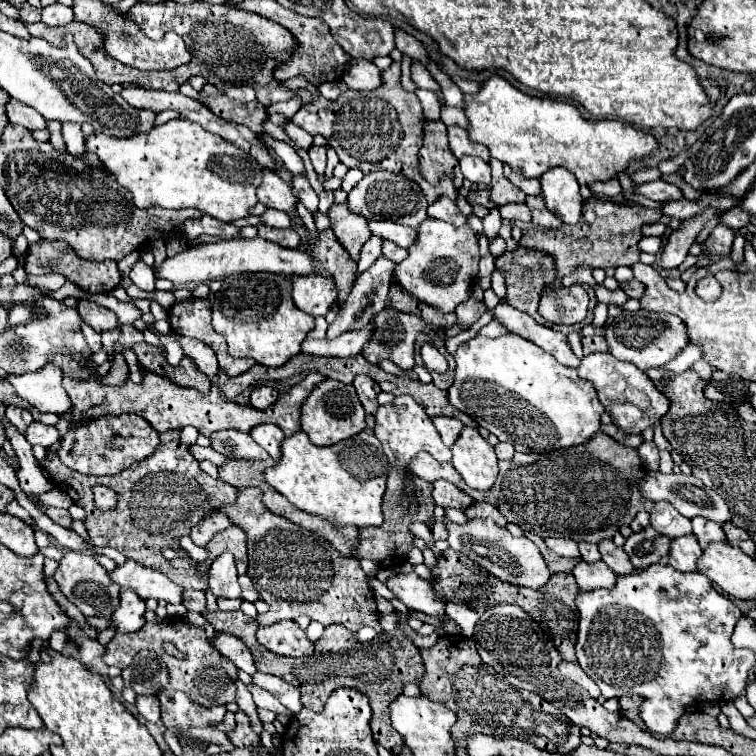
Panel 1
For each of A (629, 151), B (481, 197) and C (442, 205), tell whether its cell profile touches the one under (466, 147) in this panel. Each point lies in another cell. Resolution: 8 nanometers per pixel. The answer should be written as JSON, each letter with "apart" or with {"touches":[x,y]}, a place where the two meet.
{"A":{"touches":[479,143]},"B":"apart","C":"apart"}

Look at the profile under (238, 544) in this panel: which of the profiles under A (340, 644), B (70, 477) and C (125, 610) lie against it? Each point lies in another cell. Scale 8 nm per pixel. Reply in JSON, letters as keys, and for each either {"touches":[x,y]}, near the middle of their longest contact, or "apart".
{"A":"apart","B":{"touches":[196,571]},"C":"apart"}

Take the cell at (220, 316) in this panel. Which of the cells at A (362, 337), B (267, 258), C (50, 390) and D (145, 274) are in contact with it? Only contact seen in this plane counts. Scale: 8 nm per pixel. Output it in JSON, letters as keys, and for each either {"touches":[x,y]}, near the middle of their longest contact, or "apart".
{"A":{"touches":[301,344]},"B":{"touches":[259,271]},"C":"apart","D":"apart"}

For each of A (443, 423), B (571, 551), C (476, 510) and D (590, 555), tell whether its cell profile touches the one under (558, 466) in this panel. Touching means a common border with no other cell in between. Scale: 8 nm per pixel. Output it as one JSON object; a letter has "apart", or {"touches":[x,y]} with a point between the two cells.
{"A":"apart","B":{"touches":[561,538]},"C":{"touches":[494,506]},"D":{"touches":[588,542]}}

